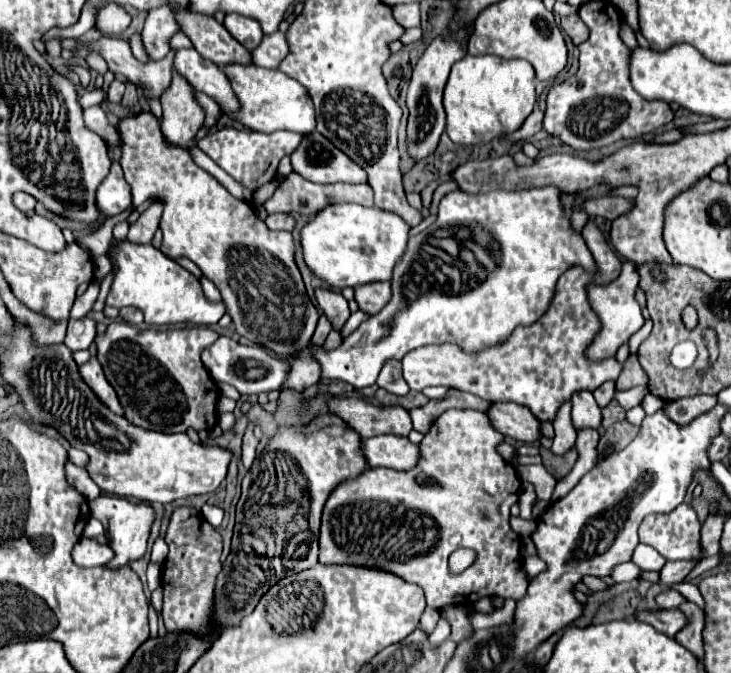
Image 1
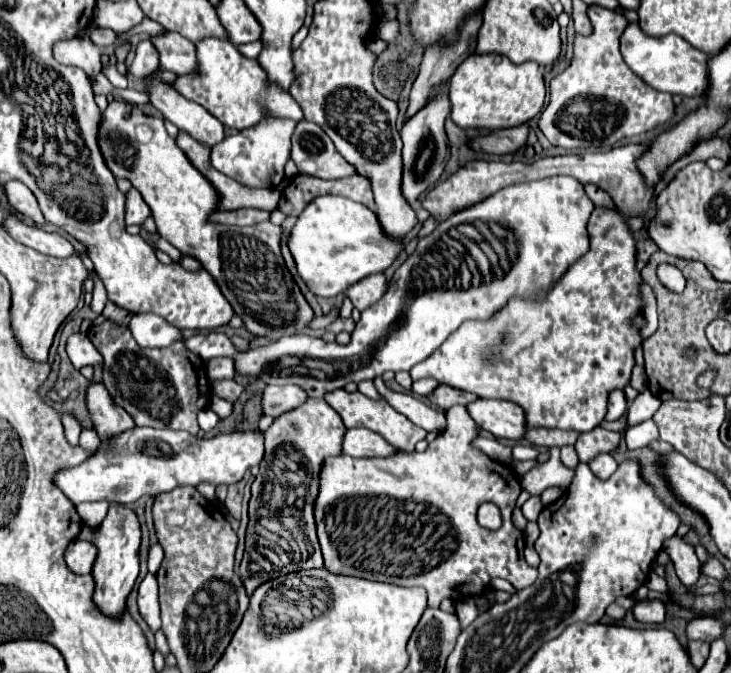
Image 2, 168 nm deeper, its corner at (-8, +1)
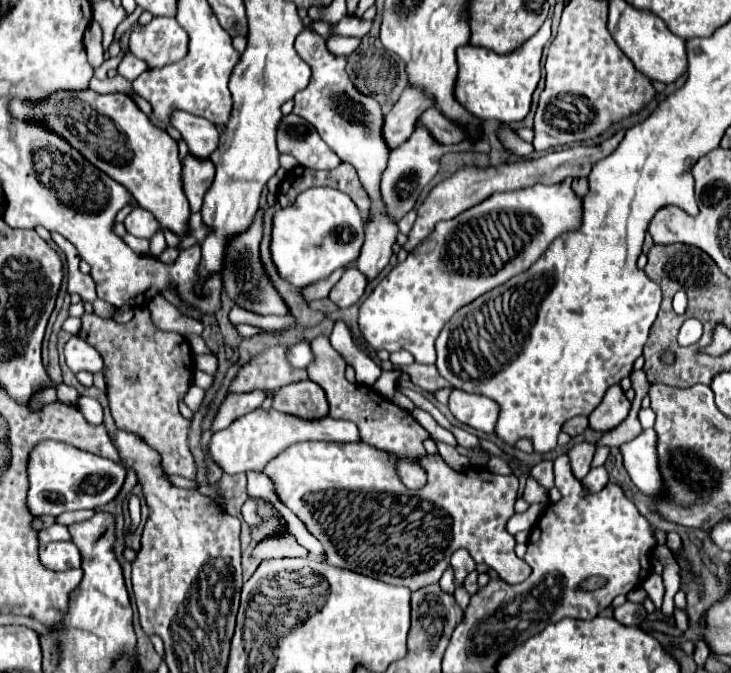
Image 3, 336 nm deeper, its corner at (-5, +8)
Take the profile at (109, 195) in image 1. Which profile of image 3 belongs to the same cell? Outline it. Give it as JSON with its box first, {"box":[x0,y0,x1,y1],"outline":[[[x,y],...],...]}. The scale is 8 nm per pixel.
{"box":[125,206,159,238],"outline":[[[141,206],[133,208],[133,212],[125,218],[125,228],[129,234],[133,236],[139,236],[139,238],[151,238],[157,228],[159,228],[159,222],[155,220],[155,216],[147,210],[143,210]]]}

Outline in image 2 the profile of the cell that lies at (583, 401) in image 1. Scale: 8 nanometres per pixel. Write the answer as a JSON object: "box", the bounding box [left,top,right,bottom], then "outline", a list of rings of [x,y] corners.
{"box":[576,427,626,463],"outline":[[[596,427],[588,433],[582,433],[576,441],[576,453],[578,453],[578,459],[580,463],[590,463],[598,453],[610,453],[618,447],[620,439],[624,437],[626,433],[626,427],[618,433],[612,433],[612,431],[606,431],[602,427]]]}

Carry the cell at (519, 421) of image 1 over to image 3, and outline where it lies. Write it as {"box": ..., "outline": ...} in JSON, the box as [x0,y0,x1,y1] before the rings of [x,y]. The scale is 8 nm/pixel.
{"box":[449,390,499,434],"outline":[[[453,390],[451,398],[449,398],[449,410],[453,412],[453,416],[475,428],[481,430],[485,434],[493,434],[495,432],[495,424],[499,418],[499,404],[487,396],[481,394],[469,394],[463,390]]]}

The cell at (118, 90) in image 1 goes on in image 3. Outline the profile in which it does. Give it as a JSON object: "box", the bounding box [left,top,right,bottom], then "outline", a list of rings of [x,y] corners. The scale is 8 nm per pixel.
{"box":[84,20,105,69],"outline":[[[93,20],[85,30],[84,44],[88,61],[94,69],[100,67],[105,61],[102,38],[101,27]]]}

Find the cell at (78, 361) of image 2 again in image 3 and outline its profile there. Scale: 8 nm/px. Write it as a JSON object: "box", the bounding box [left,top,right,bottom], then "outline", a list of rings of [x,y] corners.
{"box":[65,336,103,372],"outline":[[[71,336],[65,344],[65,360],[71,372],[99,372],[103,368],[103,358],[101,354],[97,354],[97,350],[93,350],[93,346],[89,346],[83,338],[79,336]]]}

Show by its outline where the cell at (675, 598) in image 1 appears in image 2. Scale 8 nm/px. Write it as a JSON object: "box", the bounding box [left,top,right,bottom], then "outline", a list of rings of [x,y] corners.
{"box":[632,599,666,625],"outline":[[[646,599],[632,607],[632,615],[640,623],[650,623],[650,625],[662,623],[666,617],[666,605],[656,599]]]}

